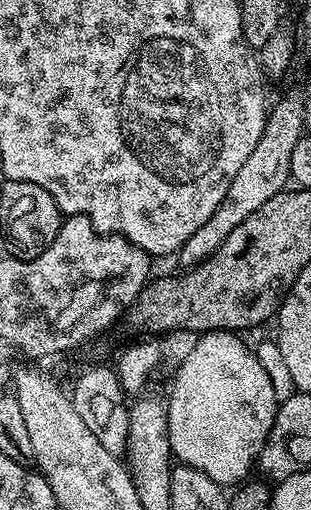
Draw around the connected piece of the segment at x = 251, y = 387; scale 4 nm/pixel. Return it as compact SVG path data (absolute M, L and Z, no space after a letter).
M215 330L213 332L206 332L200 334L196 338L197 341L189 349L189 354L181 361L181 366L177 369L177 374L173 377L173 386L167 392L167 404L170 408L167 415L167 423L169 424L169 447L172 456L176 458L180 464L190 465L192 469L203 471L203 475L207 475L211 479L215 479L215 483L219 483L223 487L236 486L238 483L244 482L250 476L249 473L258 464L261 448L265 446L267 435L271 431L271 427L275 423L275 415L277 414L277 406L279 398L275 395L275 390L271 385L269 378L270 370L265 369L265 365L240 341L241 338L236 332L225 332L223 330Z

